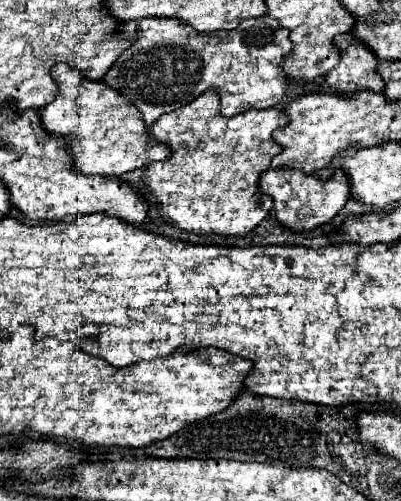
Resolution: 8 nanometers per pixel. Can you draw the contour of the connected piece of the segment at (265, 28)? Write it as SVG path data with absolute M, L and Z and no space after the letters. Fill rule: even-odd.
M271 16L249 18L235 30L223 30L223 34L195 34L195 30L189 26L171 22L169 18L139 18L135 22L119 24L115 34L121 38L133 38L133 44L117 58L117 62L111 66L111 74L105 74L101 82L133 102L147 126L151 126L161 114L183 108L209 88L217 90L219 94L221 114L231 118L243 110L275 106L283 98L285 86L289 84L289 78L281 72L279 66L283 56L291 52L289 34Z

